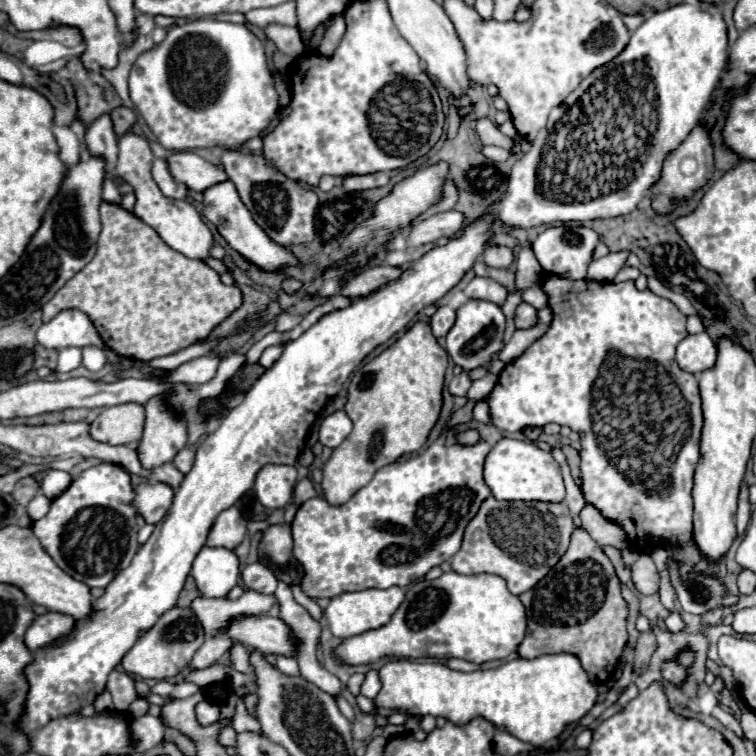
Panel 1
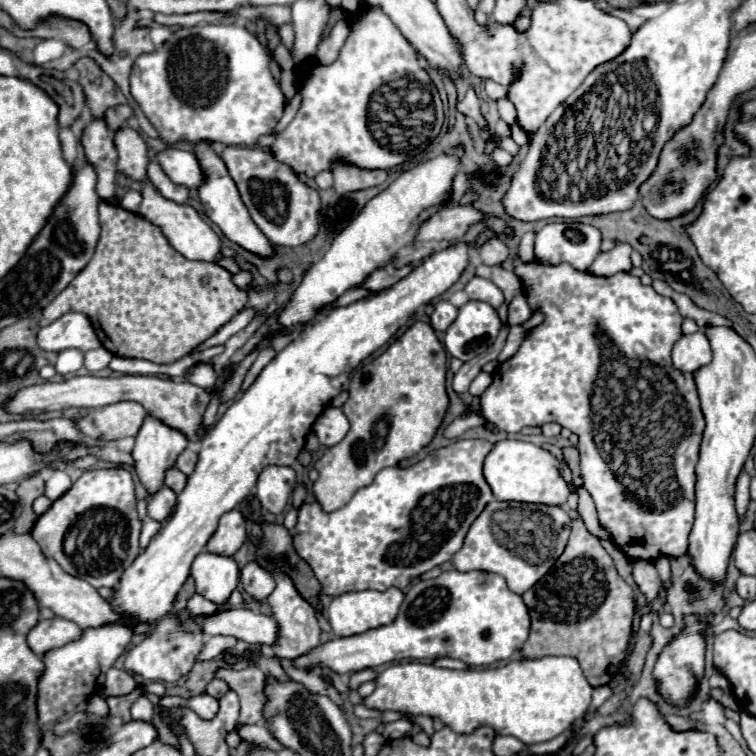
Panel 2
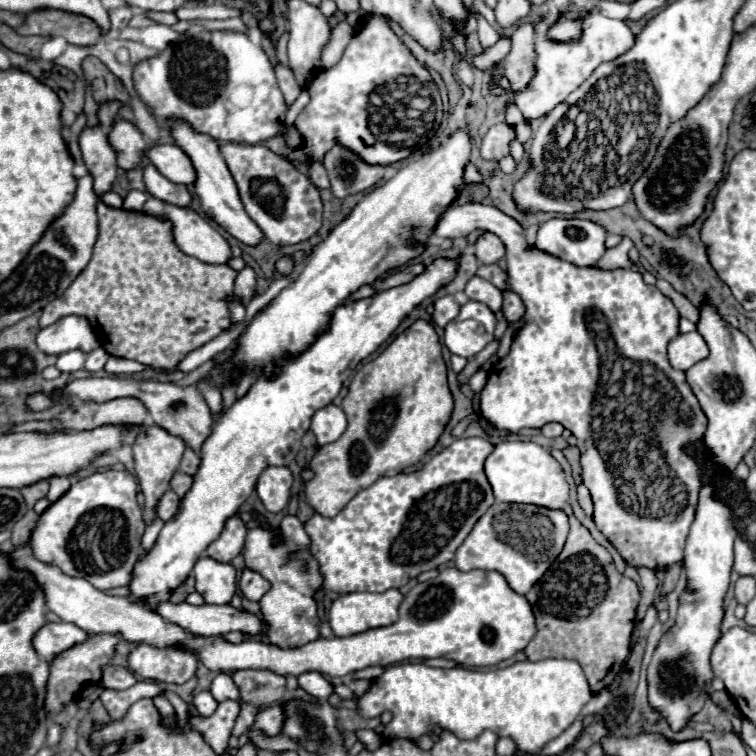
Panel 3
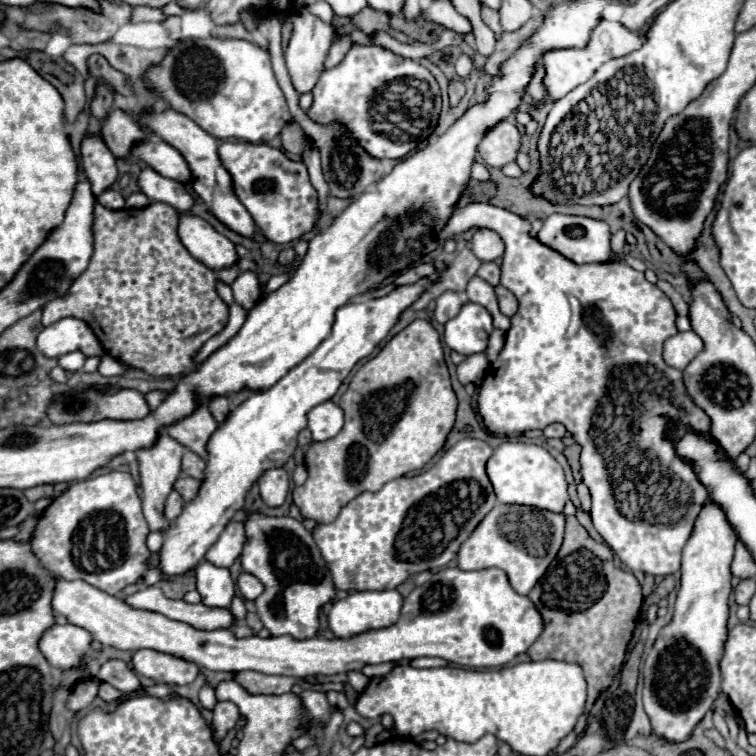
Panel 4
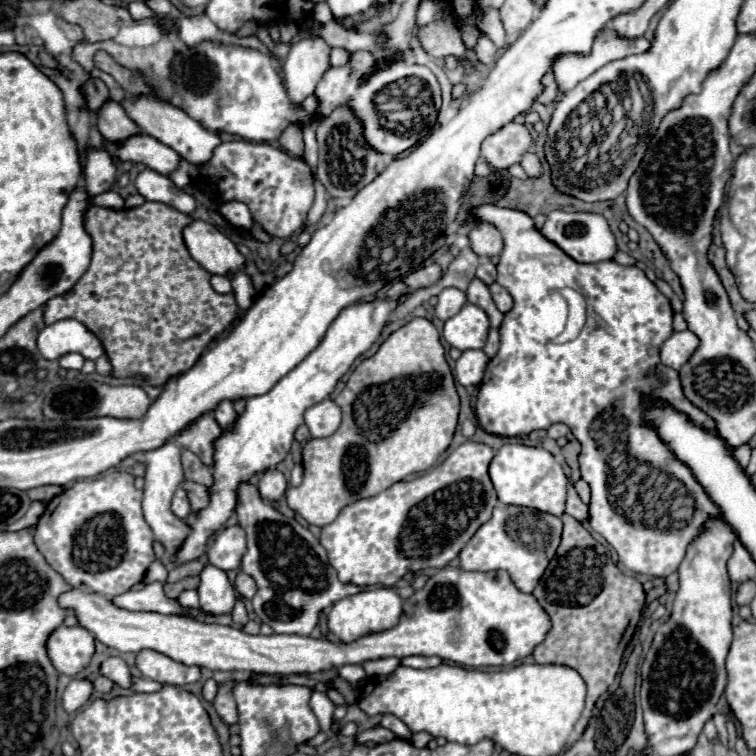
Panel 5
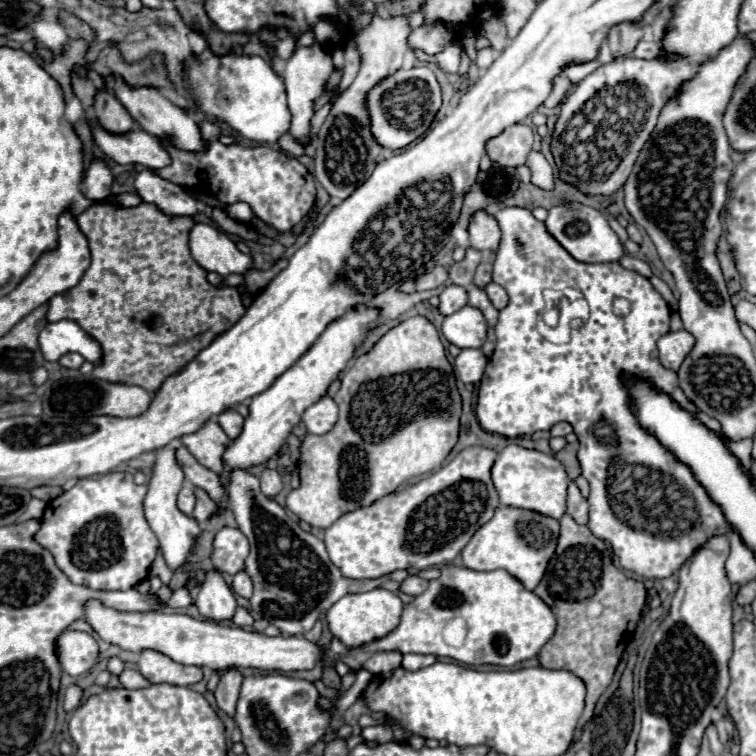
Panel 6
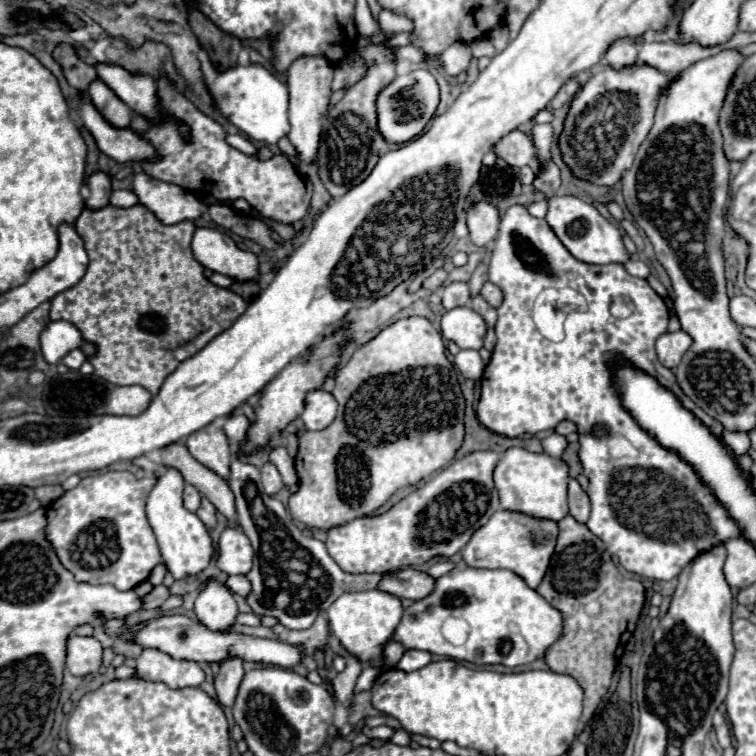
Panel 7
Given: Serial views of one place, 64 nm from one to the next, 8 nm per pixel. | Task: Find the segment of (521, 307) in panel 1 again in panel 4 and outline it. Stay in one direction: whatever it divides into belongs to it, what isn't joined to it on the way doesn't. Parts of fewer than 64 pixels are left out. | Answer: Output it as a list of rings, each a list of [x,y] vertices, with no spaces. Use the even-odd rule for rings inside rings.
[[[496,286],[496,298],[498,298],[498,306],[500,306],[500,312],[506,314],[506,316],[514,316],[516,310],[518,310],[518,302],[514,298],[514,294],[510,290],[506,290],[504,286]]]

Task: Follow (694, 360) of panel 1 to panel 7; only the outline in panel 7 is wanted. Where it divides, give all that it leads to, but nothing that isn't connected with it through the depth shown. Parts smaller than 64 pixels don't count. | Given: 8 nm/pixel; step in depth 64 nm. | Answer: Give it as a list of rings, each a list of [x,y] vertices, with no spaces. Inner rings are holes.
[[[678,330],[674,334],[666,332],[662,334],[658,340],[656,340],[656,354],[658,354],[658,360],[666,366],[666,368],[676,368],[684,356],[684,352],[690,348],[692,344],[692,338]]]

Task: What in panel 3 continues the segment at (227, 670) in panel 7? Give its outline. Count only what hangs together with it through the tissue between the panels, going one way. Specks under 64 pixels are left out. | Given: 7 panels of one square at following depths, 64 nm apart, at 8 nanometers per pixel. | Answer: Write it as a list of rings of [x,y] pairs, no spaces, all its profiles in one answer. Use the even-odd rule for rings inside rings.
[[[226,700],[226,702],[218,704],[218,708],[212,716],[208,716],[208,718],[192,716],[190,722],[198,732],[204,734],[206,742],[214,748],[214,752],[222,754],[228,746],[228,738],[234,728],[234,720],[236,720],[238,712],[240,712],[240,704],[234,700]]]

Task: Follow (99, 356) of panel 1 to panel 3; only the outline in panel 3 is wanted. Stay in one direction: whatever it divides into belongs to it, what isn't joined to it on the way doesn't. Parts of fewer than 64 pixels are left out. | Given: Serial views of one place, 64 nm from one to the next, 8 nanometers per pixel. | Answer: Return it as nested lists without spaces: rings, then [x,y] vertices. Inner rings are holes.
[[[96,348],[96,350],[92,350],[92,352],[88,354],[84,368],[86,368],[88,372],[102,370],[102,368],[104,368],[104,364],[106,364],[106,360],[108,360],[108,354],[104,352],[104,348]]]

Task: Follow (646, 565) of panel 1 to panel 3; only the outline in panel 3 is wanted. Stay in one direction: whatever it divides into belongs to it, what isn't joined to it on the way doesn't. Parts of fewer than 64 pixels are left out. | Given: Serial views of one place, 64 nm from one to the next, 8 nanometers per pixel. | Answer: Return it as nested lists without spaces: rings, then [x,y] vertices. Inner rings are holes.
[[[640,568],[638,574],[640,574],[640,588],[644,592],[644,602],[648,602],[656,594],[658,574],[654,570],[648,570],[648,568]]]

